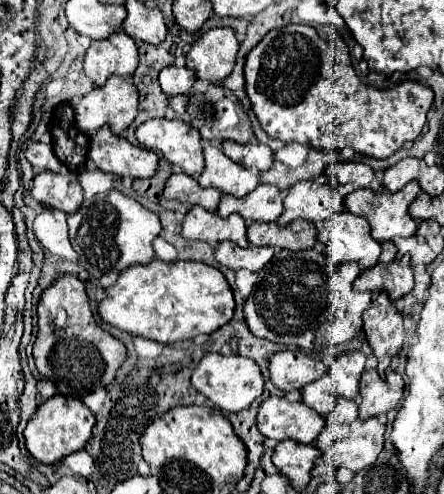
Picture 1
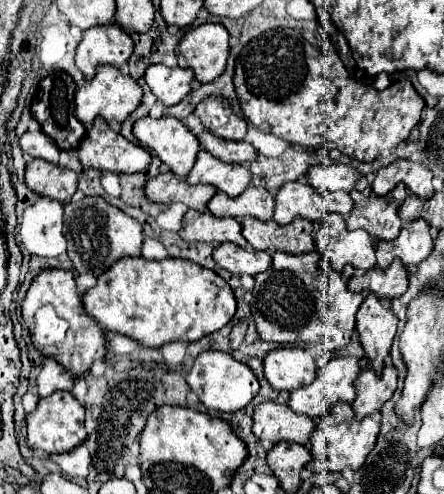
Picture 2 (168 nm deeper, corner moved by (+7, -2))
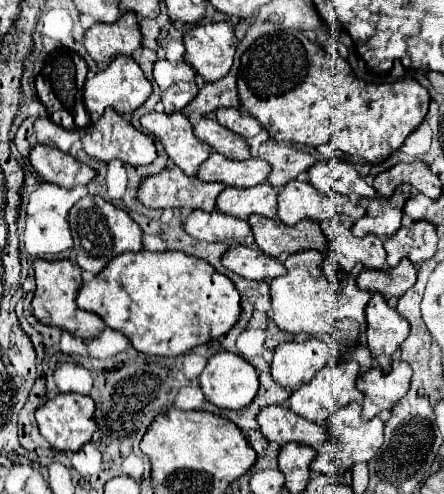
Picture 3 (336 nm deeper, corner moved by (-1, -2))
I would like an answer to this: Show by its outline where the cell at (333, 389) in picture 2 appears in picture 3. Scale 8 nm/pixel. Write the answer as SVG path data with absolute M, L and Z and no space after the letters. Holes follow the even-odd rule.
M350 361L350 363L340 363L336 367L324 367L316 373L316 379L312 379L310 383L302 385L300 389L296 389L292 395L290 395L290 409L296 413L296 415L302 415L304 419L308 421L314 421L314 423L326 423L328 415L332 415L334 411L346 407L348 403L356 401L360 403L362 399L362 391L356 387L356 379L360 375L360 365L356 361Z

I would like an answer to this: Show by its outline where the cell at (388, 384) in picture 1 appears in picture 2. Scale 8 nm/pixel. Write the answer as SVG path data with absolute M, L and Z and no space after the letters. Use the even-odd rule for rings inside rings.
M384 367L378 375L372 369L366 369L356 379L356 419L364 419L374 411L380 411L382 405L396 391L398 371L394 367Z

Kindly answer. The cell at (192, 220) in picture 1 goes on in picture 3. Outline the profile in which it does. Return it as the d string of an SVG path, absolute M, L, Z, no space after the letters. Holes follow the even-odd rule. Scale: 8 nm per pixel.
M192 211L184 221L184 229L198 241L222 241L226 245L254 245L248 221L224 215L220 211Z

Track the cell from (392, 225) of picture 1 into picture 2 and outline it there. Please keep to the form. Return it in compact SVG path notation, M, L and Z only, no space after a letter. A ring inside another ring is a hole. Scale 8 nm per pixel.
M400 183L384 197L378 197L378 195L362 197L358 193L354 193L354 195L356 195L356 205L354 205L352 215L346 219L346 229L348 231L364 229L370 233L370 237L374 241L396 239L402 229L402 223L398 217L398 207L402 205L402 201L408 195L406 187Z

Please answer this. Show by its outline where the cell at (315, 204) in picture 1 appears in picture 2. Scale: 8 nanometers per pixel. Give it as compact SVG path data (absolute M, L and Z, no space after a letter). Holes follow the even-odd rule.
M298 181L284 183L276 195L276 211L274 221L278 225L286 225L296 217L308 221L320 221L326 215L326 203L312 185L304 185Z

